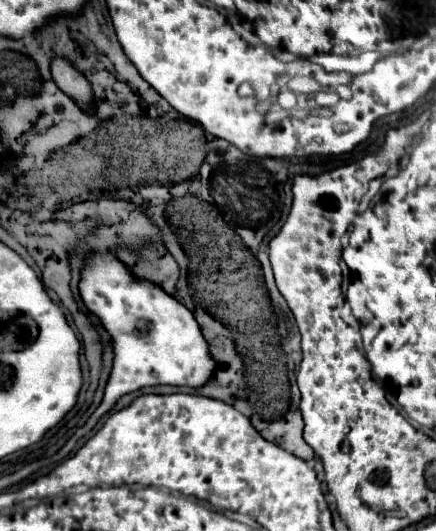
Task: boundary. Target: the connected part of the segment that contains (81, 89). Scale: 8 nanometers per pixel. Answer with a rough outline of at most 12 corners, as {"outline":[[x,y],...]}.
{"outline":[[54,59],[52,75],[64,93],[90,109],[90,83],[66,59]]}

